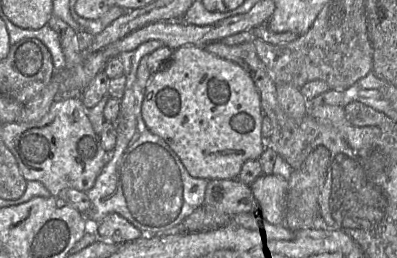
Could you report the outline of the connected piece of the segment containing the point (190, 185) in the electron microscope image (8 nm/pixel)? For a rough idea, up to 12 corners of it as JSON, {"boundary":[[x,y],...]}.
{"boundary":[[119,55],[126,77],[116,144],[85,215],[119,214],[143,236],[178,230],[203,206],[209,180],[192,177],[147,128],[144,56]]}

